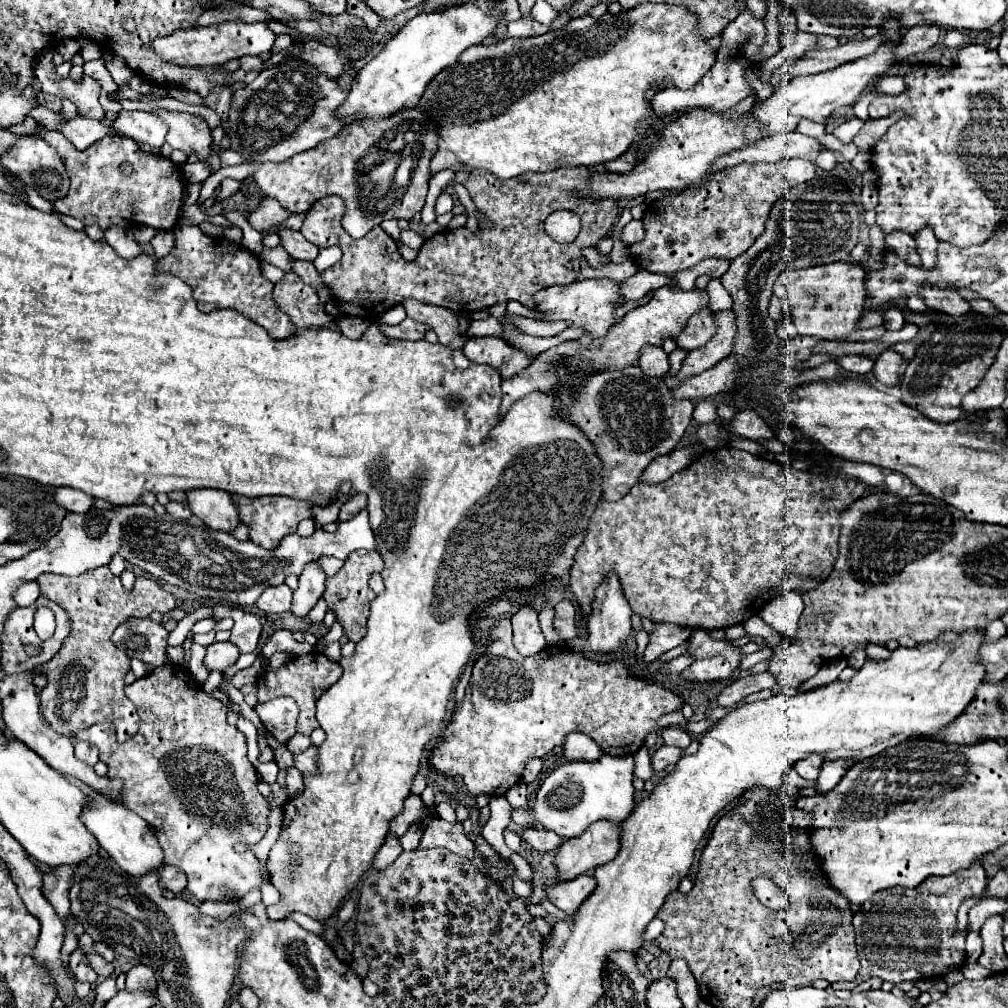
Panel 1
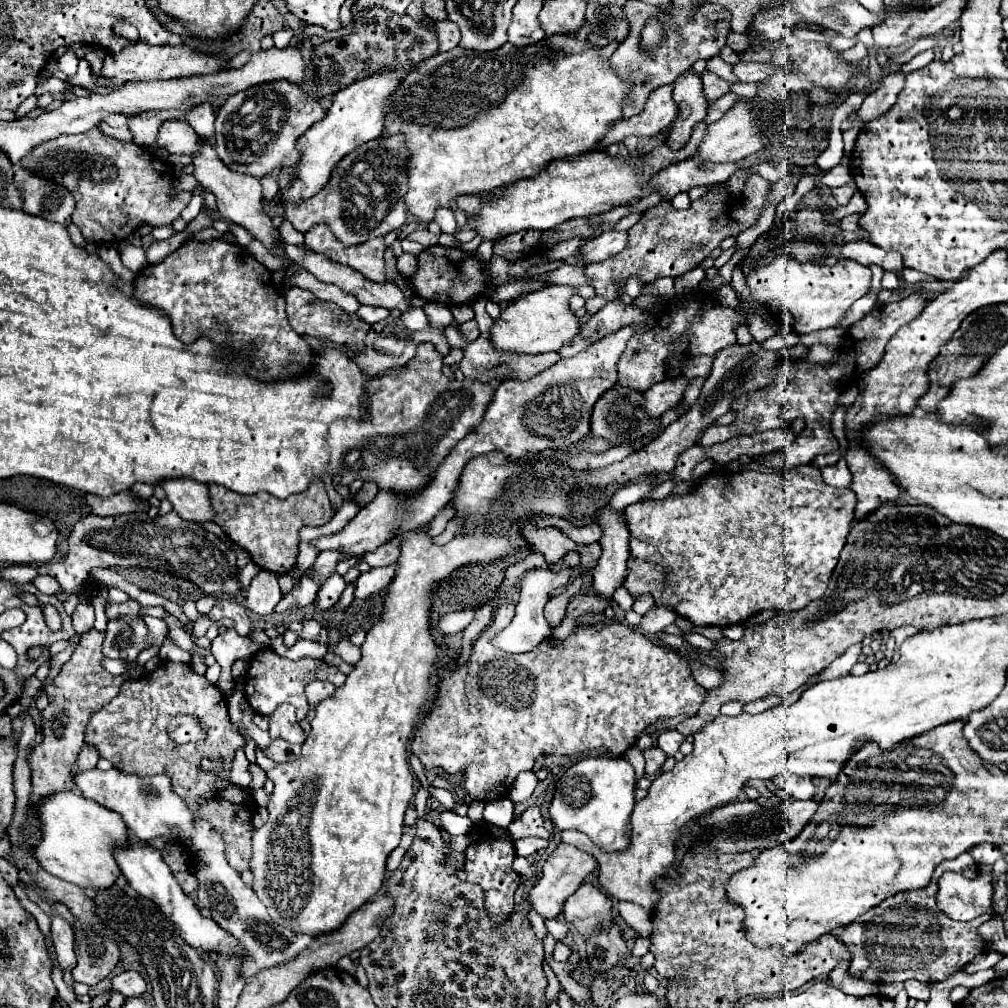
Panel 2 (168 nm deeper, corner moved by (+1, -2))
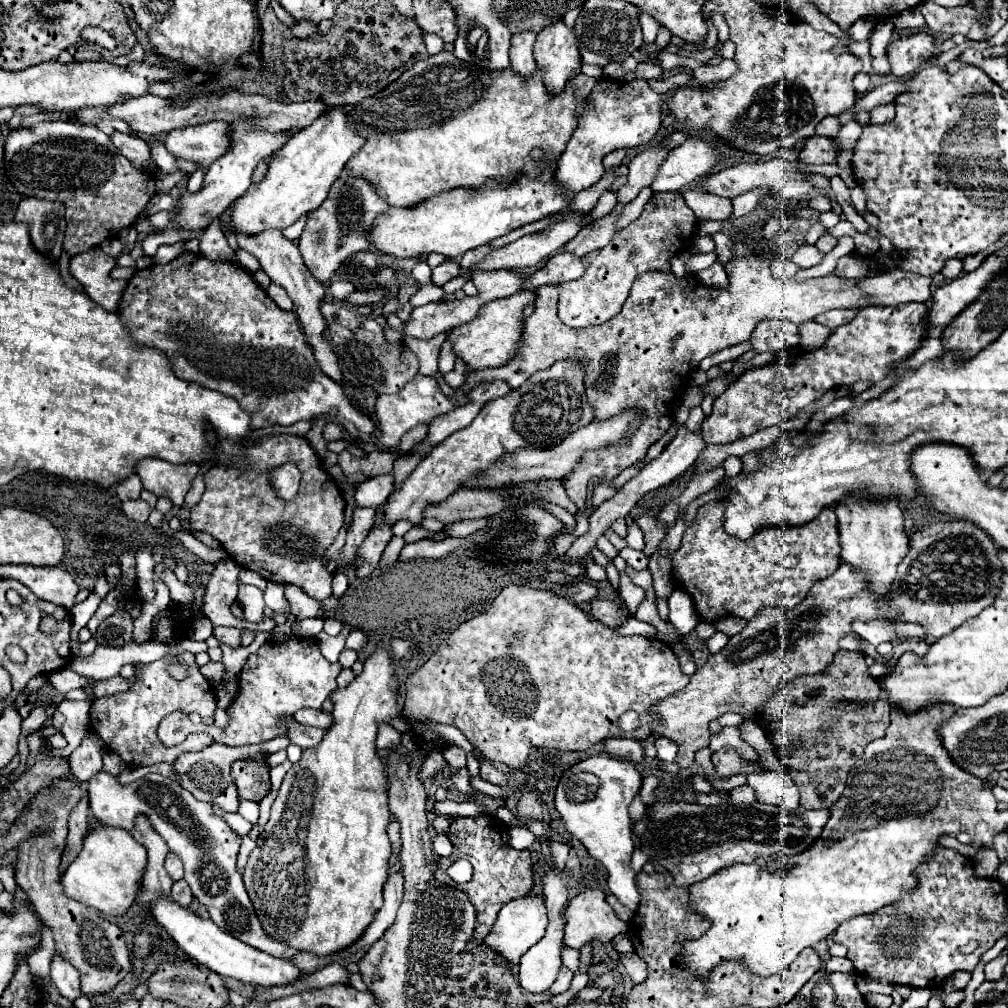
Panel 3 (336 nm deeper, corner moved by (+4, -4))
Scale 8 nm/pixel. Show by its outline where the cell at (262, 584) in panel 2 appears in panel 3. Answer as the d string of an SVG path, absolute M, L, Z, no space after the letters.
M238 582L238 602L244 610L246 620L260 622L264 618L264 596L256 586Z

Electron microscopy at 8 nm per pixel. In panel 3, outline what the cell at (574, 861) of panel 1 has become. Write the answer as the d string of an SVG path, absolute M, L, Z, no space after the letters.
M526 896L520 900L512 900L506 906L502 906L490 934L482 940L484 946L488 946L490 950L494 950L498 956L502 956L506 962L510 964L518 964L522 954L532 948L546 932L546 906L544 906L544 898L542 896Z

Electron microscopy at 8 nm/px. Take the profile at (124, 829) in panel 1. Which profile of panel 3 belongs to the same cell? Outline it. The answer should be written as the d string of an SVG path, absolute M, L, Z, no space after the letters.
M170 898L158 900L152 906L152 914L158 920L158 924L174 938L178 948L182 948L196 964L206 966L208 970L220 974L222 978L230 978L230 980L238 980L238 982L254 984L254 986L262 986L262 988L272 988L272 986L294 984L296 980L300 980L304 976L298 970L298 966L294 966L292 962L288 962L284 958L274 958L262 950L256 950L256 948L240 942L238 938L230 936L220 926L216 926L212 920L202 920L192 910L178 906Z

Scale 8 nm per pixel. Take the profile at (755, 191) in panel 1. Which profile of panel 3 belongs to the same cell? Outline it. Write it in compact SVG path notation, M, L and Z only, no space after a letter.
M676 192L654 194L638 220L618 230L614 238L600 250L584 256L586 272L578 280L558 284L558 316L566 326L586 328L614 318L638 274L650 270L670 270L670 258L688 250L694 240L696 216Z

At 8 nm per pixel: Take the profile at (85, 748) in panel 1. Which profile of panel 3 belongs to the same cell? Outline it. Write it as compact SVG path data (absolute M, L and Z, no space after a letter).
M88 732L80 746L70 754L70 772L78 778L78 782L88 782L94 774L102 770L102 752L104 742L94 732Z

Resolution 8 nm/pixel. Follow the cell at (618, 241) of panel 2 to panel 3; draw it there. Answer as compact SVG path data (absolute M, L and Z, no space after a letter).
M558 252L546 262L544 268L528 276L528 282L524 282L524 288L530 292L536 292L544 284L562 284L574 278L580 278L582 270L584 270L582 258L576 258L568 252Z

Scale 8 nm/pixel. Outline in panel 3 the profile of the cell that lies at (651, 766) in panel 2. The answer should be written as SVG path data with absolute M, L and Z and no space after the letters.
M608 738L602 742L604 752L618 758L618 760L628 760L628 762L640 762L644 758L642 742L638 740L628 740L628 738Z

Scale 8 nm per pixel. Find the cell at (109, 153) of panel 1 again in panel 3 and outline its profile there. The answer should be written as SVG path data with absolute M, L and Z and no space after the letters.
M68 120L40 122L30 128L12 130L4 142L4 170L16 192L30 198L40 200L60 200L66 206L66 234L64 234L64 250L68 256L76 256L88 252L98 246L106 238L114 238L122 228L134 224L138 214L156 194L156 180L148 172L136 172L130 160L120 156L118 148L112 144L110 136L106 136L96 126L74 124Z

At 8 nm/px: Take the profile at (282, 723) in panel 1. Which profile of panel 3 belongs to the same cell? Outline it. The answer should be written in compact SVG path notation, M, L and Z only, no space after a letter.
M288 718L286 724L288 724L288 734L286 734L286 736L290 738L292 744L296 744L296 746L300 746L300 748L312 748L312 746L316 746L316 744L322 740L322 736L324 736L324 730L322 730L322 728L302 726L302 724L298 724L294 718Z

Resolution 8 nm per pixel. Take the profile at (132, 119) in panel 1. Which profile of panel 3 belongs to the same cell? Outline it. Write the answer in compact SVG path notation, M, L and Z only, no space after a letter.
M206 122L172 130L168 132L164 144L170 154L202 166L196 170L196 180L188 180L188 190L198 192L204 180L204 172L212 160L224 156L232 148L232 126L226 122Z

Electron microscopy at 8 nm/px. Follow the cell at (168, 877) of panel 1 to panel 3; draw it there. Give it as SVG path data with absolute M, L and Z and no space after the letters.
M180 880L180 882L176 882L176 884L172 886L172 900L174 900L176 904L184 906L184 908L190 908L190 906L192 906L194 896L192 896L192 892L190 892L190 888L188 888L188 884L186 884L184 880Z

